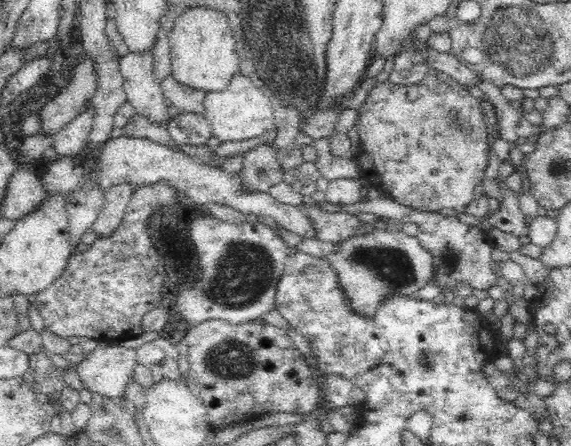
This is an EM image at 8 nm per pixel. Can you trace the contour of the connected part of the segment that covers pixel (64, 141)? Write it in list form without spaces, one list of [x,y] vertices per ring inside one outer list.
[[[91,106],[86,108],[71,123],[67,123],[64,129],[52,136],[52,146],[60,157],[75,157],[86,147],[87,139],[92,131],[96,109]]]

